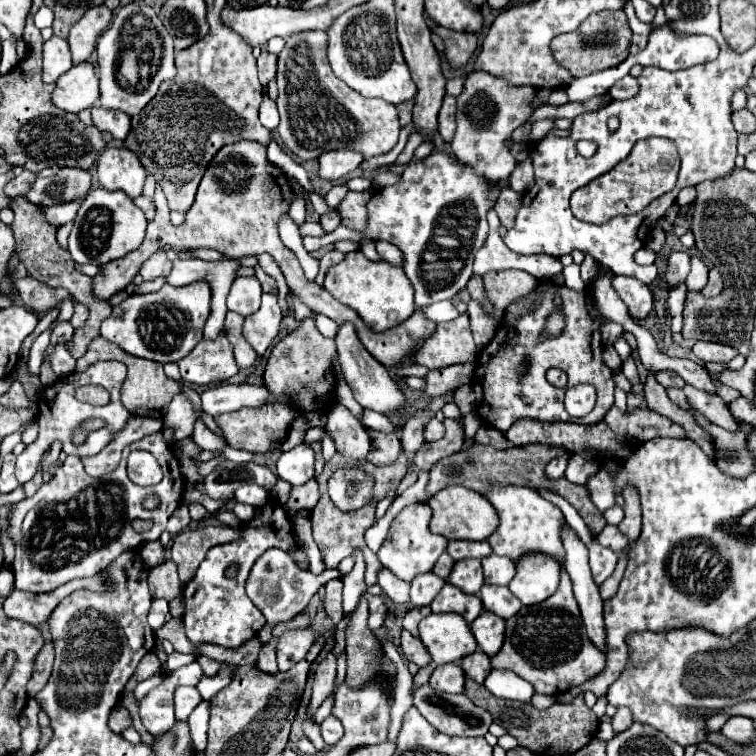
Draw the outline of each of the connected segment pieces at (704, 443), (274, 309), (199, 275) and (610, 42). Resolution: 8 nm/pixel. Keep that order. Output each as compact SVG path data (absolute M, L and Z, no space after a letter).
M649 371L647 379L645 379L645 399L647 399L647 407L651 411L655 411L659 415L665 415L673 423L681 425L685 429L685 435L689 439L697 441L697 445L701 445L701 449L713 459L713 443L711 443L711 437L703 429L699 429L699 425L693 421L693 417L689 417L687 411L683 411L673 401L669 401L667 389L661 387L659 381L655 379L655 371Z
M265 295L263 303L257 313L247 315L243 323L243 337L247 343L255 349L257 355L265 355L269 349L271 341L279 333L279 323L281 323L281 307L275 297Z
M179 259L173 263L171 273L167 275L167 283L183 287L189 283L205 281L211 291L211 317L205 323L205 337L215 339L219 331L223 331L223 321L225 321L225 295L229 293L229 287L233 279L237 277L239 271L239 261L237 259L221 259L221 261L203 261L203 259Z
M601 11L601 13L589 15L581 23L581 27L577 27L577 31L555 37L551 41L551 51L557 63L569 69L573 77L585 77L595 71L603 71L623 63L629 55L631 37L633 37L633 31L629 29L629 21L623 11Z

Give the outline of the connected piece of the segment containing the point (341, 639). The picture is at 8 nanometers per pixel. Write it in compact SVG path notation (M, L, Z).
M347 615L341 619L341 623L337 625L337 639L336 646L333 649L335 655L345 652L346 641L345 641L345 625L347 625Z

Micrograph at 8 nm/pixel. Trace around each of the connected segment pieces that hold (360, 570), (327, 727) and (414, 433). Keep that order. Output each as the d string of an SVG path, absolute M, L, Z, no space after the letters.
M357 549L351 553L351 557L355 559L355 567L353 571L343 579L343 609L345 613L351 613L353 607L357 605L359 595L365 591L365 581L363 581L363 573L365 573L365 561L363 561L363 551Z
M331 715L321 723L321 733L323 733L323 739L327 745L335 745L341 737L343 737L343 725L341 721L333 719Z
M451 393L449 395L443 395L443 397L433 397L433 401L431 401L431 405L423 411L423 413L419 413L419 415L415 415L415 417L411 417L405 425L403 425L403 429L401 429L401 447L403 447L403 453L409 457L409 467L407 467L407 473L413 473L413 459L415 459L415 453L417 453L417 449L423 445L423 427L425 427L425 423L431 419L431 417L435 417L435 413L447 403L447 401L451 401Z

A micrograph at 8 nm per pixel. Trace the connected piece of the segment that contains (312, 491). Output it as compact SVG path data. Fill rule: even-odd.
M311 479L311 481L307 481L305 485L291 489L289 501L283 505L283 509L285 509L285 513L287 513L289 517L293 517L295 513L299 513L299 511L303 511L303 509L309 509L309 511L311 511L317 501L319 501L317 481Z

